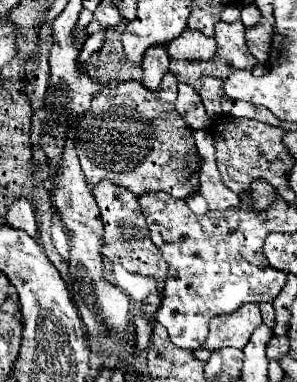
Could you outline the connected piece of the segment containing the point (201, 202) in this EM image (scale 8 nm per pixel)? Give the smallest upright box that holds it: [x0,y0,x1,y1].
[187,194,209,214]

